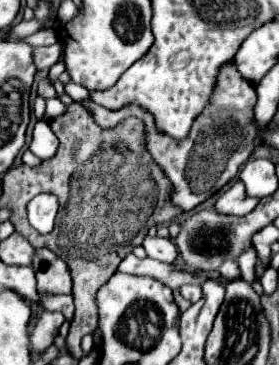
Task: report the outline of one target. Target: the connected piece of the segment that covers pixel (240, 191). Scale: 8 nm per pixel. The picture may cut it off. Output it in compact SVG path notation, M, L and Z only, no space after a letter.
M241 180L233 182L225 192L221 192L215 210L219 214L229 214L229 216L245 216L249 214L255 206L259 204L259 198L251 198L245 194L245 186Z

